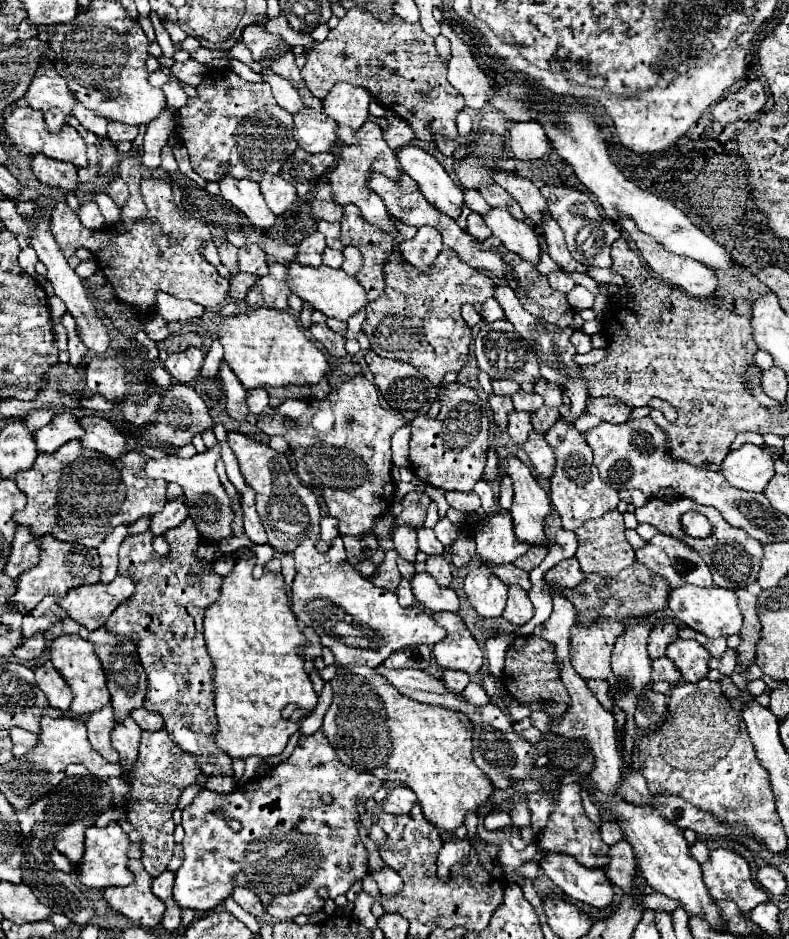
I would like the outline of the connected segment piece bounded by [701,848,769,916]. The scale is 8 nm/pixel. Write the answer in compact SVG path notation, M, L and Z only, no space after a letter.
M711 850L709 860L701 864L701 870L709 896L733 900L745 916L749 916L755 906L769 902L769 894L751 882L747 860L731 850Z

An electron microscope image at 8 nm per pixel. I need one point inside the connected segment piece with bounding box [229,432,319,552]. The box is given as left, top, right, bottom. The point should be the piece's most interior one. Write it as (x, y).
(287, 508)

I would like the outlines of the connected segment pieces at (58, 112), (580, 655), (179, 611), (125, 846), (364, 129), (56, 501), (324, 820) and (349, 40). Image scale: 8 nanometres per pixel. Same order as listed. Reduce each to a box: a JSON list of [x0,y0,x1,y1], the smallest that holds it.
[[25,60,77,132],[571,618,625,680],[105,518,233,776],[75,824,133,888],[327,120,401,236],[13,440,167,548],[173,730,383,920],[301,10,465,142]]

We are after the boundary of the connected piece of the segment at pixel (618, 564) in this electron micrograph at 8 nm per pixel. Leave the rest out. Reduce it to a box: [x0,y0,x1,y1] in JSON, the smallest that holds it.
[575,510,633,580]

